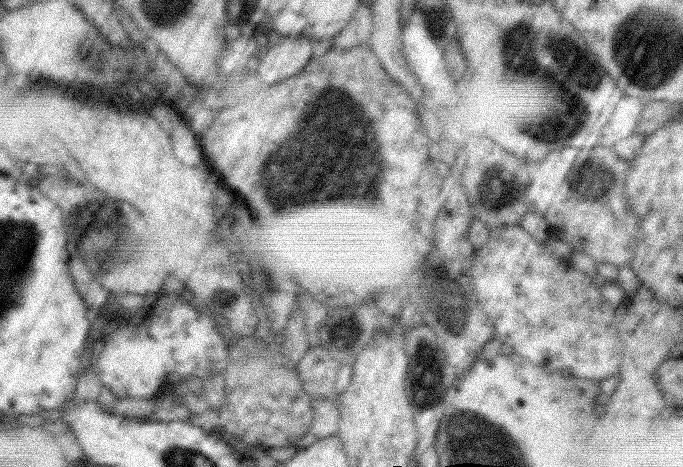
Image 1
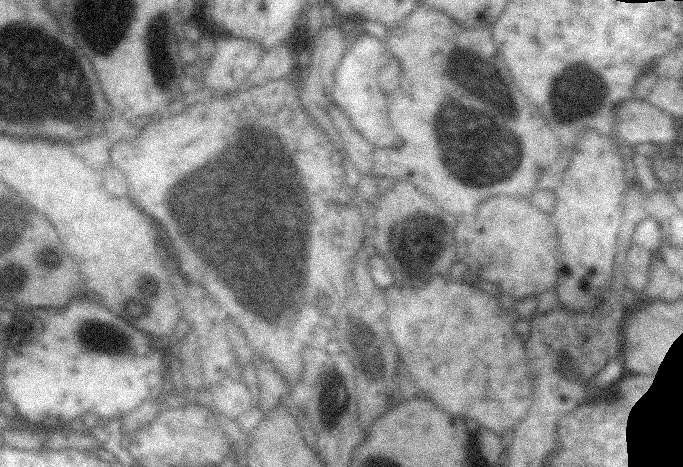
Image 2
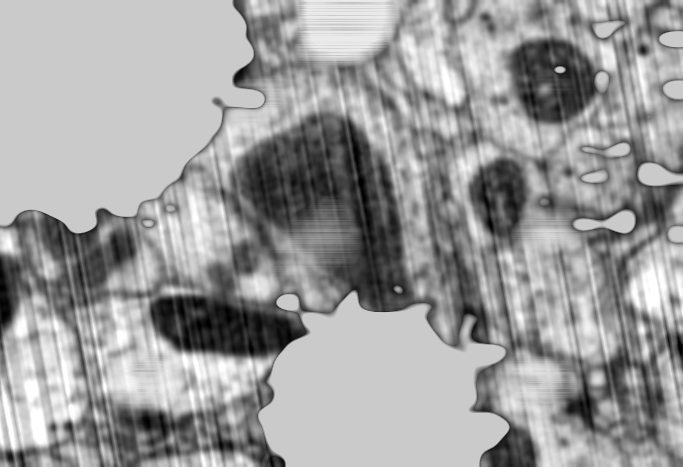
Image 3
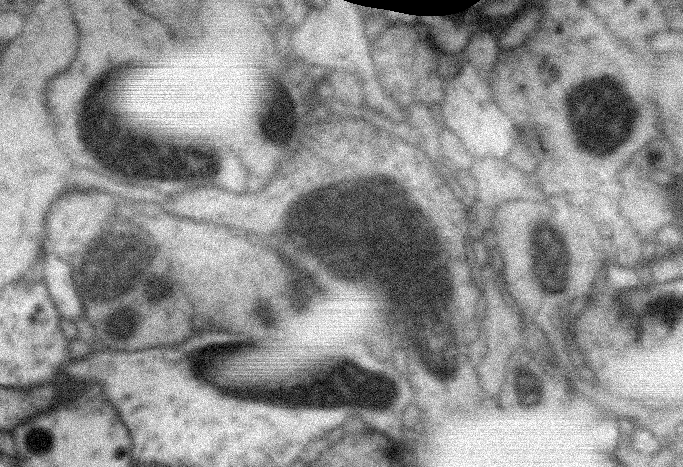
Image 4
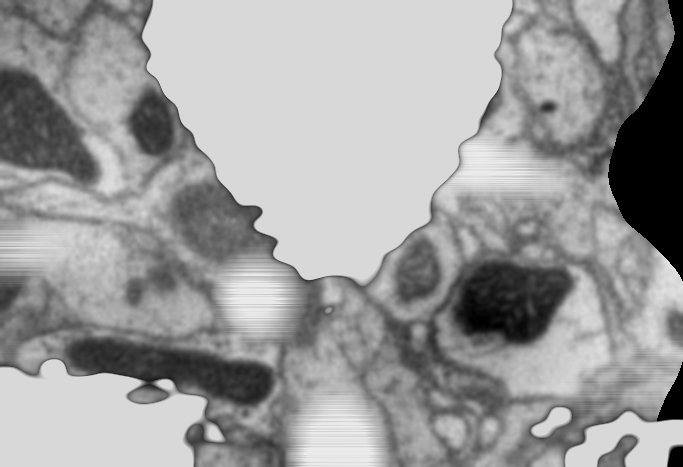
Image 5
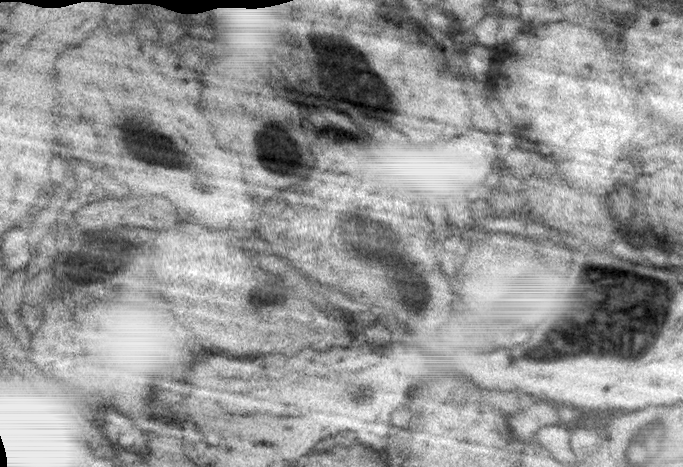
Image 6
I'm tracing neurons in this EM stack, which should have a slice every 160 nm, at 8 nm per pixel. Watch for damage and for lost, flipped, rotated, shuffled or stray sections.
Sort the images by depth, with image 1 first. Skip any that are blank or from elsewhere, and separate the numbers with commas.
1, 2, 3, 4, 5, 6

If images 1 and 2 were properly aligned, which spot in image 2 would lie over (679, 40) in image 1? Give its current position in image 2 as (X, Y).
(608, 86)

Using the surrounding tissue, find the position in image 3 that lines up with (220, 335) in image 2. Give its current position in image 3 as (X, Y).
(312, 299)

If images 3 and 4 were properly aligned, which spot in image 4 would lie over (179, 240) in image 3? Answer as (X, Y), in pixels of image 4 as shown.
(223, 285)

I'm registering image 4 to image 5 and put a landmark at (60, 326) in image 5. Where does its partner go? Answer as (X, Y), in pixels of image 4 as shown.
(194, 339)

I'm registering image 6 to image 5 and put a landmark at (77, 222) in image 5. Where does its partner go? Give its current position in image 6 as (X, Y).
(191, 228)

